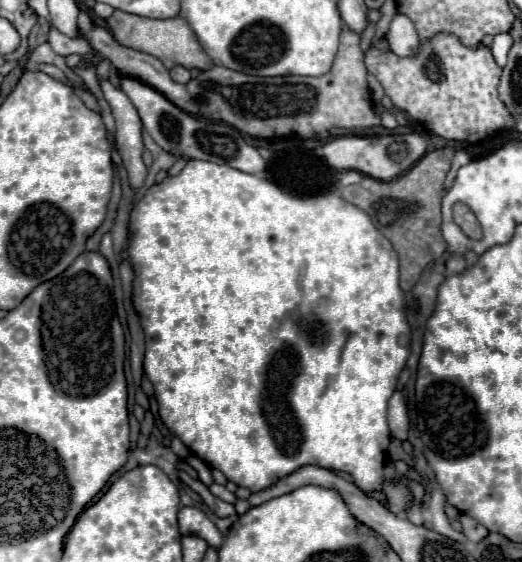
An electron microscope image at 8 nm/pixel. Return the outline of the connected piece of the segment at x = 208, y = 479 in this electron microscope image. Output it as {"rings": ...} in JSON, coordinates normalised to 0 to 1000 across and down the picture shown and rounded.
{"rings":[[[364,815],[364,819],[368,819],[368,829],[375,833],[383,854],[387,854],[395,865],[402,865],[402,861],[410,858],[410,854],[406,854],[406,843],[402,843],[402,833],[398,833],[383,815]]]}

